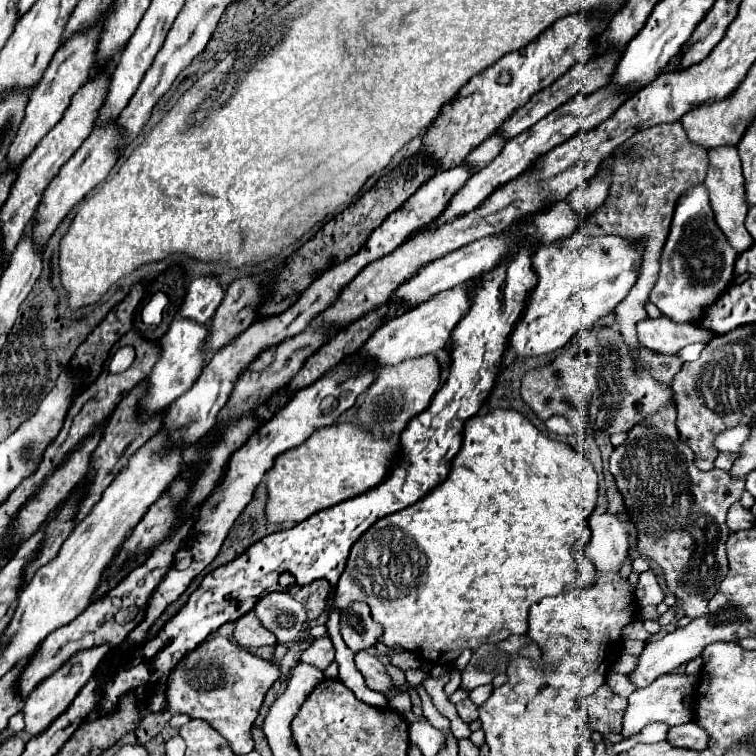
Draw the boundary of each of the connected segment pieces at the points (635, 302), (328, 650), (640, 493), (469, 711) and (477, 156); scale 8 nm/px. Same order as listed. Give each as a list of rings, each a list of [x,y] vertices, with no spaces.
[[[669,123],[669,125],[657,125],[657,127],[649,127],[635,133],[629,141],[619,145],[611,157],[607,157],[601,163],[601,167],[607,167],[607,165],[613,169],[609,197],[593,213],[593,217],[585,223],[583,229],[591,237],[615,235],[633,243],[643,243],[643,259],[641,259],[637,281],[627,293],[627,297],[617,305],[615,317],[617,317],[623,343],[629,347],[631,355],[635,357],[635,367],[639,371],[647,371],[661,385],[671,385],[673,377],[680,371],[683,362],[676,356],[661,355],[661,353],[641,347],[637,341],[635,323],[647,317],[645,303],[649,301],[649,293],[659,277],[661,251],[667,241],[677,197],[685,189],[705,179],[707,165],[709,165],[707,149],[701,149],[699,145],[693,145],[691,141],[687,141],[685,131],[681,129],[681,123]]]
[[[315,639],[315,643],[309,645],[301,655],[303,663],[309,663],[321,671],[325,671],[333,663],[333,659],[335,659],[335,649],[331,639]]]
[[[669,403],[635,423],[627,441],[613,449],[609,471],[637,529],[635,551],[659,567],[667,591],[675,595],[683,615],[695,619],[705,613],[709,597],[725,579],[725,541],[729,537],[725,515],[741,499],[745,479],[733,479],[721,469],[707,473],[697,469],[693,451],[679,437],[675,417],[675,405]]]
[[[463,699],[463,701],[459,701],[455,707],[457,707],[459,717],[461,717],[465,723],[471,723],[471,721],[477,719],[477,705],[475,705],[471,699]]]
[[[499,135],[489,137],[489,141],[485,141],[485,145],[481,145],[481,149],[477,149],[477,153],[473,153],[473,157],[469,157],[467,165],[471,169],[483,169],[489,161],[495,159],[495,155],[505,147],[507,141],[509,141],[507,137],[499,137]]]

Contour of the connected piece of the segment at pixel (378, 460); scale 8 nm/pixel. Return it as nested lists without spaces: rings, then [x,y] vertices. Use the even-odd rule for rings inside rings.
[[[353,423],[321,427],[303,445],[277,455],[273,467],[265,473],[267,523],[299,523],[321,509],[357,497],[365,489],[373,489],[387,477],[395,455],[397,445],[389,445],[385,437],[373,439],[371,433]]]

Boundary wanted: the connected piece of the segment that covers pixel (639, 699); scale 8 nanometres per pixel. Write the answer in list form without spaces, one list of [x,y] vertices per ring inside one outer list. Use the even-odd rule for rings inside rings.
[[[661,675],[649,687],[633,691],[631,697],[629,697],[629,705],[627,705],[625,713],[623,713],[623,729],[621,729],[623,739],[635,737],[637,733],[641,733],[643,727],[647,727],[649,723],[655,723],[655,721],[663,721],[667,725],[681,725],[685,721],[691,721],[691,711],[685,709],[685,705],[683,705],[681,699],[691,693],[691,689],[693,689],[695,683],[697,683],[697,677]]]

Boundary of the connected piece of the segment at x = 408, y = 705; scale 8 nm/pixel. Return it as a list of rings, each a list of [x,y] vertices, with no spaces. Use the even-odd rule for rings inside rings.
[[[396,695],[392,699],[392,702],[389,702],[388,704],[392,709],[395,709],[397,711],[403,710],[403,712],[406,712],[411,710],[412,708],[412,703],[410,701],[409,695]]]

